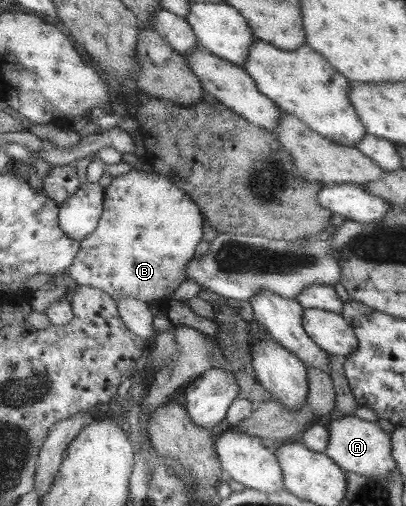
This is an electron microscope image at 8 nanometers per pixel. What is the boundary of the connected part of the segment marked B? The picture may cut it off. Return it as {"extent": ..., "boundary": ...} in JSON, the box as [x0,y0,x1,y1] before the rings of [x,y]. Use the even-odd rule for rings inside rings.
{"extent":[67,170,203,303],"boundary":[[[131,170],[114,177],[103,196],[103,214],[97,228],[87,238],[79,241],[81,248],[69,266],[67,274],[80,285],[108,292],[116,301],[135,298],[146,303],[165,300],[188,280],[189,265],[195,259],[197,246],[203,240],[203,212],[187,192],[177,188],[169,178],[157,174],[139,174]]]}

